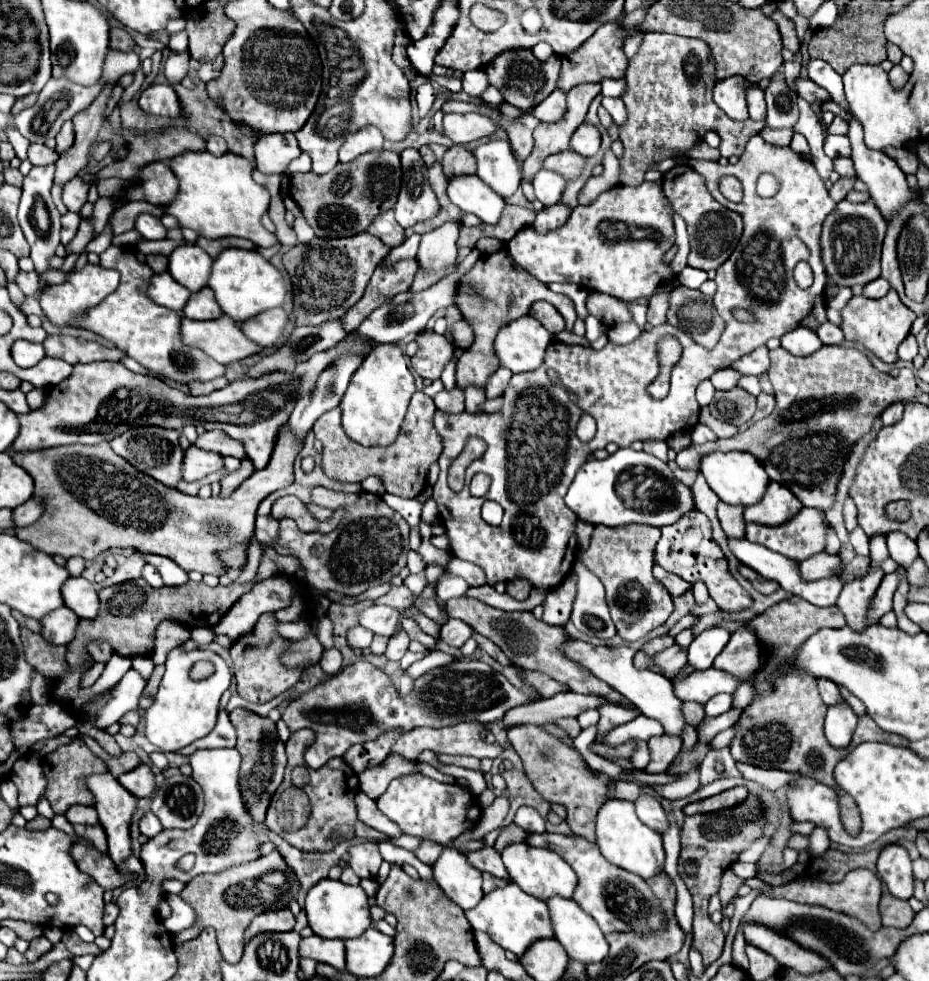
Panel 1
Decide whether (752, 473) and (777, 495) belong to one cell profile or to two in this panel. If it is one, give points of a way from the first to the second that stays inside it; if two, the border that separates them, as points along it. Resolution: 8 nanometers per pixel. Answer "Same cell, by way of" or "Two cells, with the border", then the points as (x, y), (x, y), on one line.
Two cells, with the border (745, 507), (751, 506), (752, 504), (757, 504), (760, 500), (763, 500), (763, 497), (767, 492), (768, 484), (771, 481)

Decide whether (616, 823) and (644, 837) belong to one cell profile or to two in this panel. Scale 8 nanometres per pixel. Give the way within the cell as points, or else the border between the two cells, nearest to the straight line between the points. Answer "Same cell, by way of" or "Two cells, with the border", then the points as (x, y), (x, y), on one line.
Same cell, by way of (630, 836)

